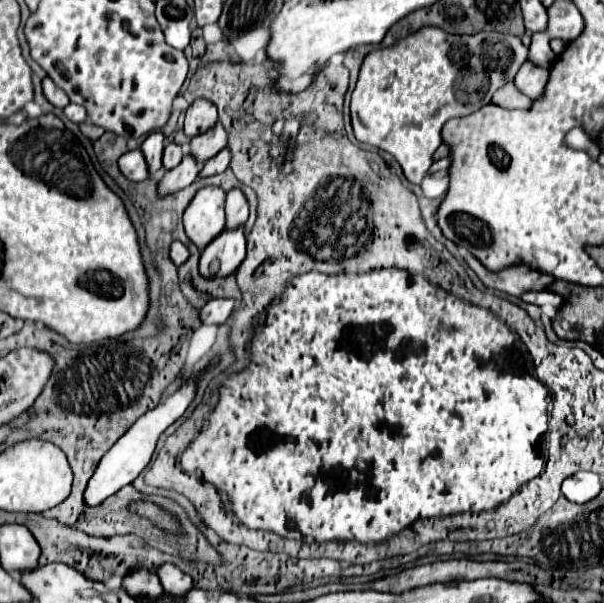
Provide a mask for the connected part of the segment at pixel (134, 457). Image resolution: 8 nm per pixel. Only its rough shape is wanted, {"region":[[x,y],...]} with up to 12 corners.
{"region":[[218,362],[186,380],[104,454],[84,500],[98,506],[150,464]]}

